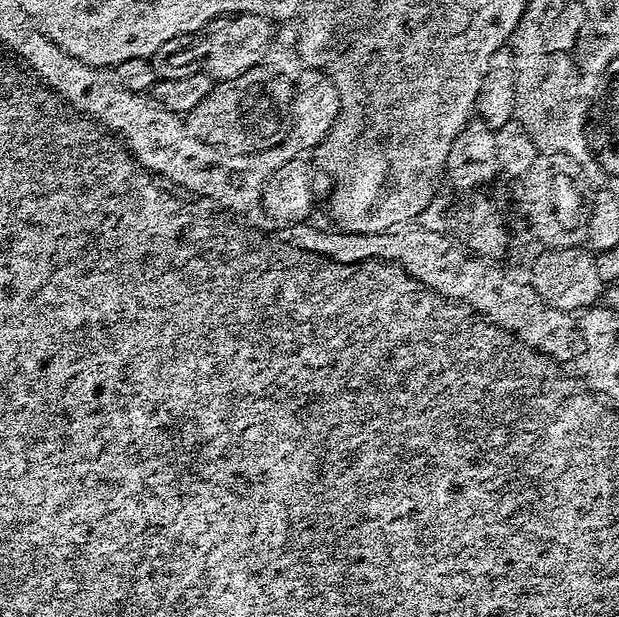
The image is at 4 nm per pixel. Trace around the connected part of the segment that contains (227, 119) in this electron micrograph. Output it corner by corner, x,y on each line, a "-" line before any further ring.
257,67
238,75
238,79
215,82
210,95
206,95
194,111
183,114
184,130
191,137
195,133
250,133
250,143
254,143
250,153
261,153
282,144
288,134
293,96
294,85
289,78
267,67

